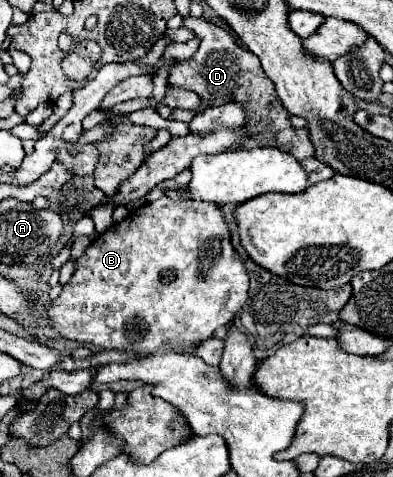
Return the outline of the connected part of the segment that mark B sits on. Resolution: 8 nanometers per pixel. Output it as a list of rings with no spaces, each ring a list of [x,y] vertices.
[[[162,196],[160,200],[144,204],[136,212],[130,212],[128,218],[124,218],[118,224],[114,224],[110,230],[100,234],[86,248],[86,252],[76,260],[76,270],[74,270],[70,282],[62,288],[60,296],[50,302],[50,308],[46,312],[46,320],[48,320],[50,328],[54,328],[62,338],[74,340],[74,342],[80,342],[80,344],[90,344],[90,346],[104,348],[104,350],[116,350],[116,352],[158,352],[160,348],[168,346],[174,352],[192,354],[192,350],[198,344],[202,344],[204,340],[212,338],[214,332],[220,326],[230,324],[234,320],[234,316],[242,310],[246,300],[248,300],[248,274],[246,274],[242,258],[238,256],[238,252],[230,244],[228,226],[226,226],[226,222],[222,218],[220,206],[212,206],[210,202],[172,202],[170,198]]]

